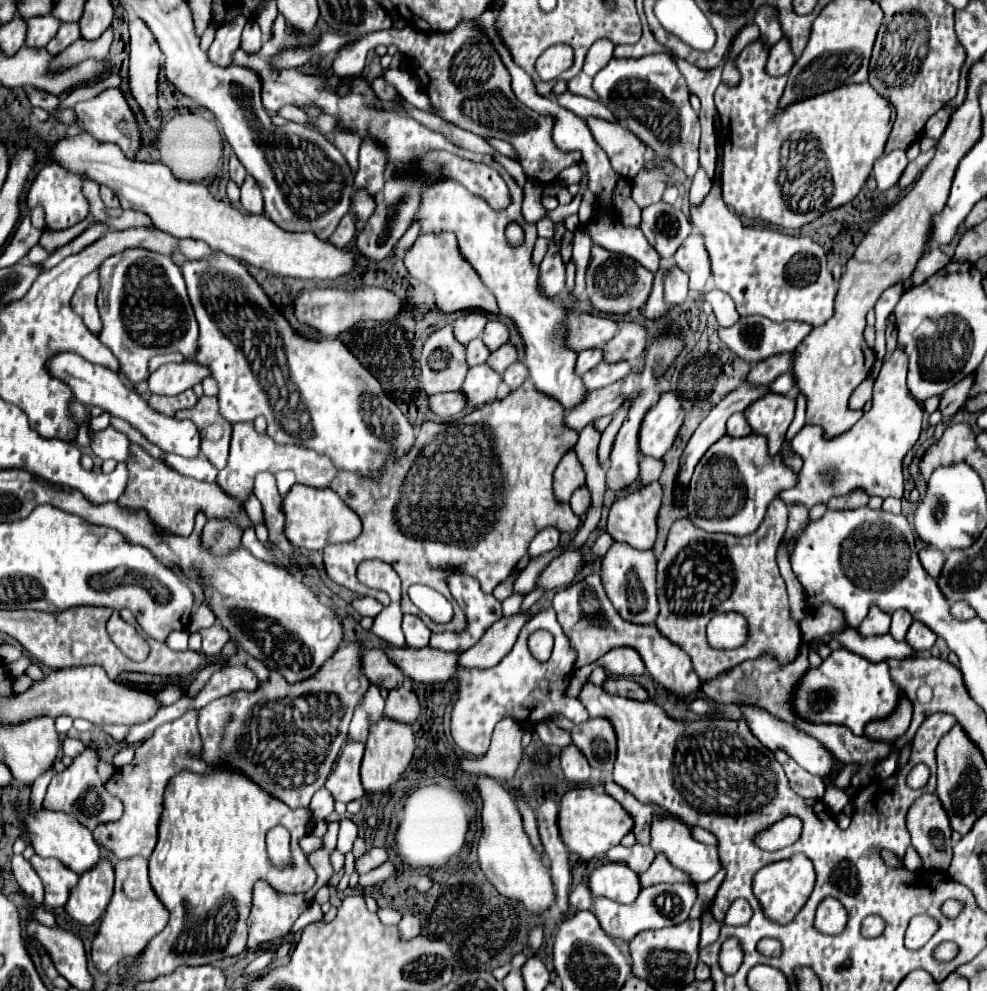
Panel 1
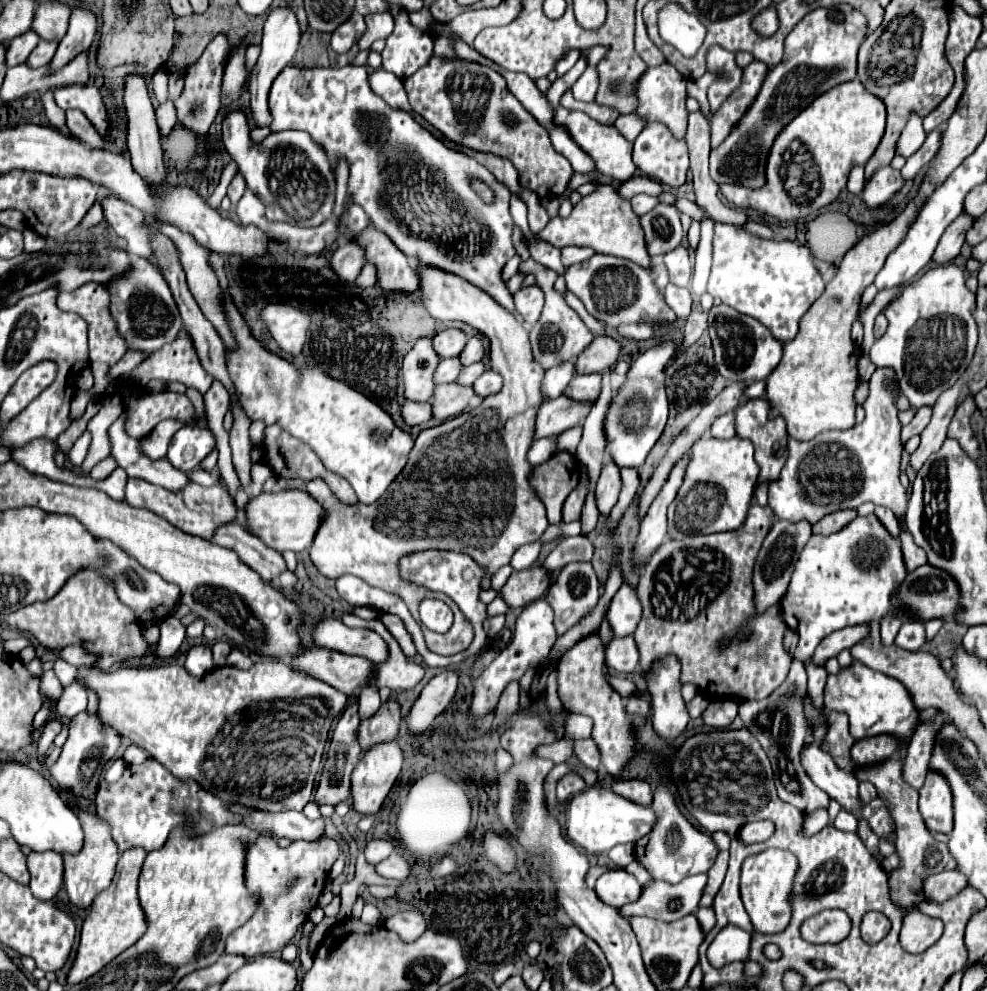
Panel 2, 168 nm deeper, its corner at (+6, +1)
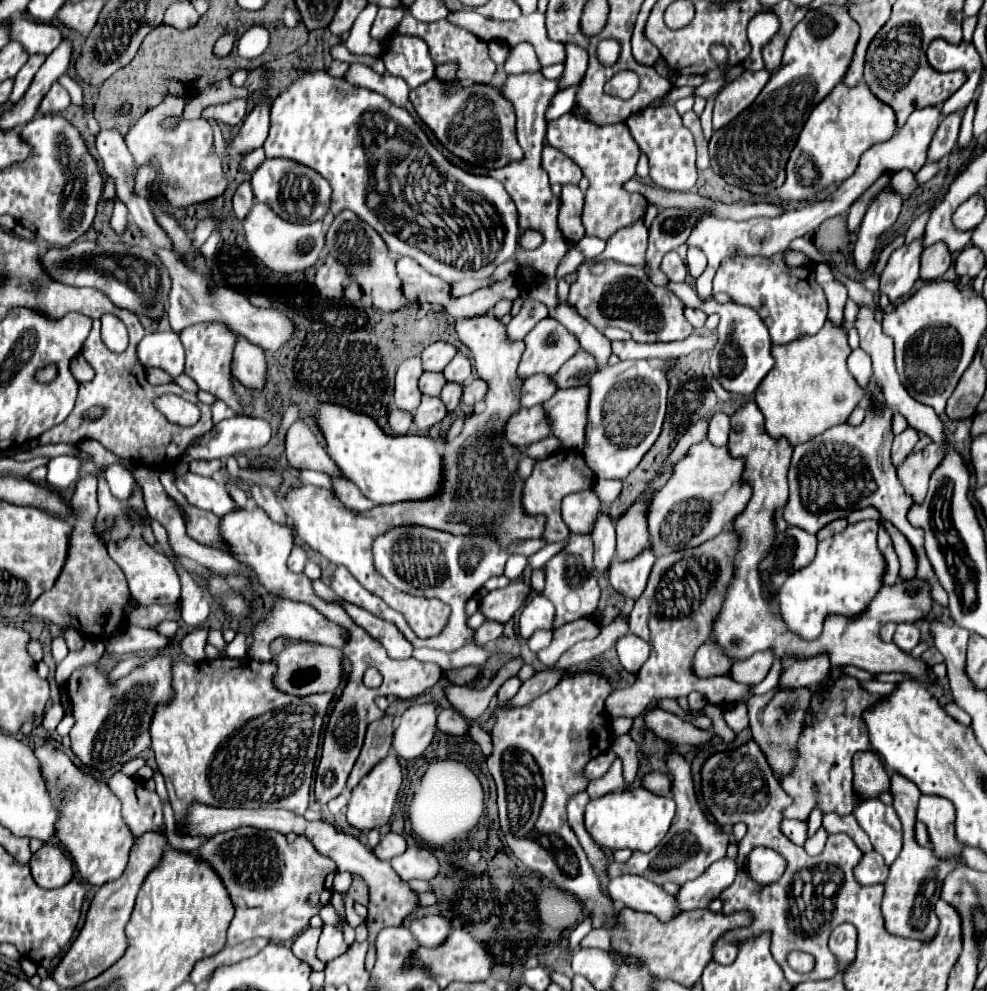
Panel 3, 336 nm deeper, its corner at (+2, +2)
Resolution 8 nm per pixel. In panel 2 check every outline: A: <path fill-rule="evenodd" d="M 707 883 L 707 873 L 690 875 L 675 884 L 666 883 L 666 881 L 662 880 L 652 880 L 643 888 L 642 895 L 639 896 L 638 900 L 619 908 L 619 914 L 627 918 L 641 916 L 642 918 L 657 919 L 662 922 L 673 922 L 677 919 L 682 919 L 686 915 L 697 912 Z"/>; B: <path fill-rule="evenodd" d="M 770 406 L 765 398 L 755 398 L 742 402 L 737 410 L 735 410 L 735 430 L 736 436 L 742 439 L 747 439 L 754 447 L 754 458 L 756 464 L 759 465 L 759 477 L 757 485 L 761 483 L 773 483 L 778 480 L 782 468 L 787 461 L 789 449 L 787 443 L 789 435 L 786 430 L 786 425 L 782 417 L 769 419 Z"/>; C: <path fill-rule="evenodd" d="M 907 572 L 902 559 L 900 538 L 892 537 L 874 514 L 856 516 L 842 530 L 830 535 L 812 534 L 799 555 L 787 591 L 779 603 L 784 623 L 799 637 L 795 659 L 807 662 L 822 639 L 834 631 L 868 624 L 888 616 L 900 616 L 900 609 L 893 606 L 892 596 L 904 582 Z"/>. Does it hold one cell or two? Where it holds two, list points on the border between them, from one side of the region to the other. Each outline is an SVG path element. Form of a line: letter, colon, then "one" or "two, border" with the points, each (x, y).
A: one
B: one
C: one

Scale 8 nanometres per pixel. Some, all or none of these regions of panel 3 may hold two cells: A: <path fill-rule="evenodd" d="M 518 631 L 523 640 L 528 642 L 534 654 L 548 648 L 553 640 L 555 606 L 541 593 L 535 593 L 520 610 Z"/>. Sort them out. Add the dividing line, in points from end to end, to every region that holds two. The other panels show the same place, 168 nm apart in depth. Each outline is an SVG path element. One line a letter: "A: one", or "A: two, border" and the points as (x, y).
A: two, border (552, 631), (538, 629), (527, 641)

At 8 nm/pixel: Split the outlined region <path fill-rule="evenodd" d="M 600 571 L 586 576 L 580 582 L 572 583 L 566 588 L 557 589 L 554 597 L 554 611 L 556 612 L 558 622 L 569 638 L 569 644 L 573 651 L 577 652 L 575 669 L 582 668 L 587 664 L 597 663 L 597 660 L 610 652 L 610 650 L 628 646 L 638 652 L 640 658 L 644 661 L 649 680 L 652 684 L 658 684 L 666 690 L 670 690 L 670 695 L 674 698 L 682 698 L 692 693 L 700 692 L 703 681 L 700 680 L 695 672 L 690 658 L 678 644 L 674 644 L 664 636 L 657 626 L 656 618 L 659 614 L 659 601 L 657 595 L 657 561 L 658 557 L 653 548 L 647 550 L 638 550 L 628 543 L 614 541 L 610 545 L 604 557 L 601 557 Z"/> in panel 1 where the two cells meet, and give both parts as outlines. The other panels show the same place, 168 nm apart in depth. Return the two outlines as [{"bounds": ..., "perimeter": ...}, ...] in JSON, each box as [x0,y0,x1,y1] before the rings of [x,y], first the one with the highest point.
[{"bounds":[601,541,659,624],"perimeter":[[[614,541],[604,557],[601,557],[601,583],[612,607],[624,620],[633,624],[655,624],[659,614],[657,595],[657,561],[653,548],[638,550],[628,543]]]},{"bounds":[553,573,703,699],"perimeter":[[[592,573],[580,582],[557,589],[553,603],[558,622],[568,636],[573,651],[577,652],[575,669],[597,663],[601,656],[614,648],[628,646],[638,652],[644,661],[652,684],[655,685],[656,682],[658,686],[674,692],[670,694],[674,698],[684,699],[692,693],[700,692],[703,681],[693,672],[688,654],[678,644],[670,642],[655,624],[633,624],[624,620],[606,597],[599,573]]]}]

